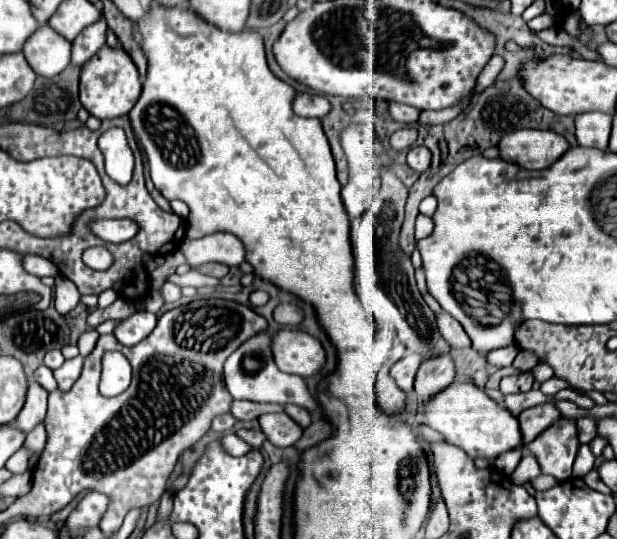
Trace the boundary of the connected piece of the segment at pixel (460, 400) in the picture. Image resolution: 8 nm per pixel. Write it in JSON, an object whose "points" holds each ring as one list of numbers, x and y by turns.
{"points":[[452,383,442,393,434,395,420,413,420,421,440,431,448,443,464,449,472,459,496,459,506,451,522,447,518,419,472,383]]}

